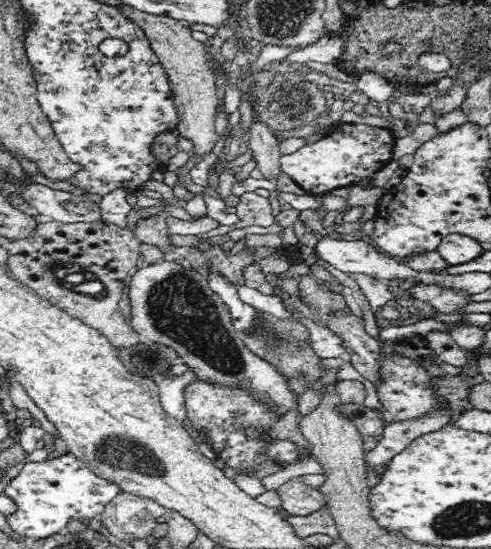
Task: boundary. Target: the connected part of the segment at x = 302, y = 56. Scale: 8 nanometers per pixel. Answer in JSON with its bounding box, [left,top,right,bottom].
[287,34,342,64]

